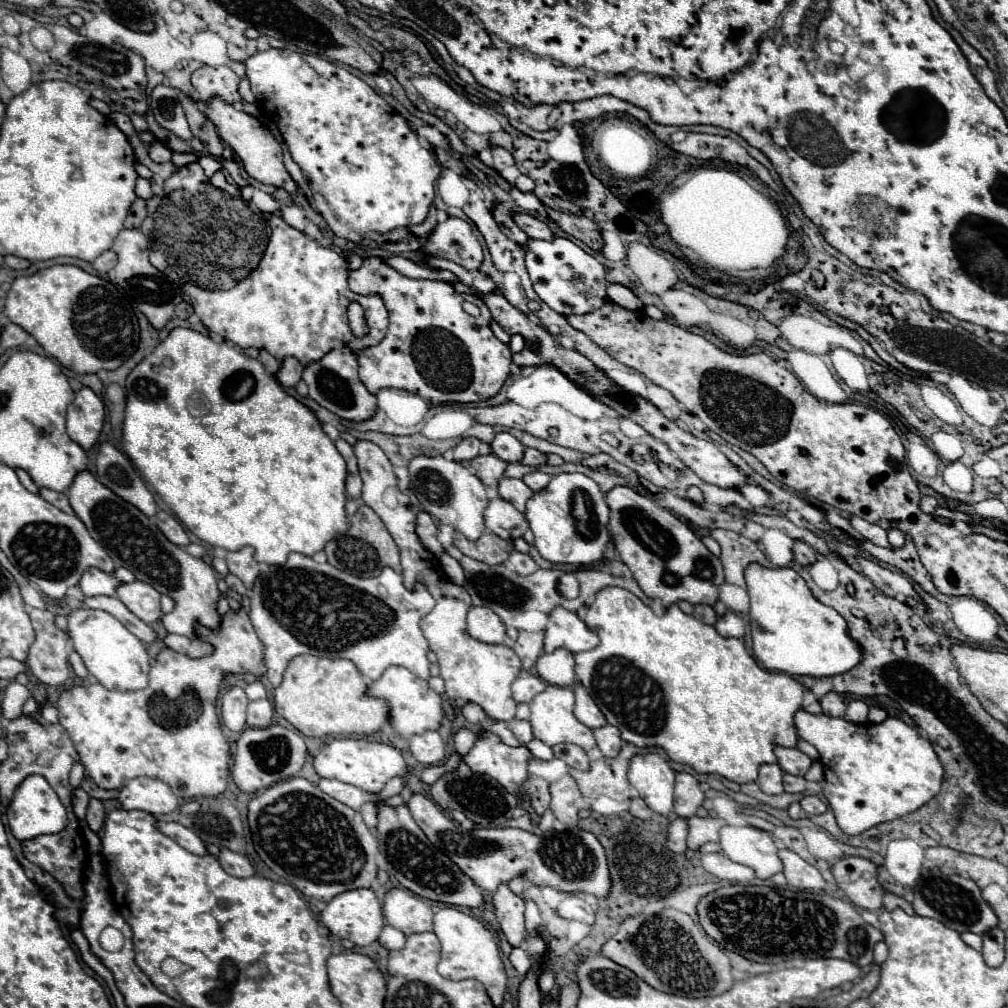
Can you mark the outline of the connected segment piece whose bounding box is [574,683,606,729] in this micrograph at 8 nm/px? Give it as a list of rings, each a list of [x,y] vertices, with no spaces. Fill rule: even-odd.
[[[578,683],[574,687],[574,695],[576,695],[576,703],[574,703],[574,717],[584,723],[590,729],[602,727],[606,725],[604,715],[600,713],[600,709],[596,707],[596,703],[592,701],[592,697],[588,697],[588,691]]]

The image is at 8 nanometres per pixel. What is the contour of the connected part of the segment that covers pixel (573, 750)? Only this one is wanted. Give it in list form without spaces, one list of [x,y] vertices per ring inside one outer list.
[[[556,745],[554,753],[558,759],[562,759],[568,767],[578,769],[578,771],[588,771],[590,769],[590,759],[584,749],[578,745]]]

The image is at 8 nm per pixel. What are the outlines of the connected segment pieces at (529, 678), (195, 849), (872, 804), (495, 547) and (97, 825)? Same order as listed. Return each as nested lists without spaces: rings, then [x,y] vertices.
[[[520,675],[514,685],[512,685],[512,691],[514,691],[514,701],[516,703],[530,703],[540,691],[544,691],[546,683],[540,679],[540,677],[534,677],[534,675]]]
[[[158,823],[158,829],[160,829],[164,835],[172,837],[178,845],[182,845],[184,849],[188,849],[190,853],[208,855],[204,841],[202,841],[196,833],[192,833],[190,829],[186,829],[184,825],[176,825],[176,823]]]
[[[798,711],[794,725],[798,735],[820,753],[826,781],[824,797],[846,835],[860,835],[874,825],[908,815],[940,791],[944,767],[930,741],[922,739],[910,725],[896,717],[888,717],[878,725],[854,725],[846,719]]]
[[[454,533],[454,545],[466,555],[476,561],[482,561],[486,565],[498,565],[506,563],[508,555],[514,551],[512,541],[500,541],[500,537],[492,533],[484,533],[480,541],[468,541],[466,537],[460,537],[460,533]]]
[[[90,799],[90,803],[88,803],[88,811],[86,811],[88,827],[90,827],[92,831],[100,833],[102,825],[104,825],[104,819],[106,819],[106,811],[104,811],[102,801],[98,801],[98,799]]]

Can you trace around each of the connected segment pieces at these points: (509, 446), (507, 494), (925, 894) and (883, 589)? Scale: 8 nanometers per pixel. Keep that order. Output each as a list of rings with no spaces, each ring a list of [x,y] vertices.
[[[498,433],[490,443],[490,447],[492,447],[492,453],[506,463],[516,463],[524,455],[524,445],[510,433]]]
[[[502,477],[498,483],[498,495],[504,501],[510,501],[520,513],[524,513],[524,505],[526,505],[528,497],[532,497],[532,491],[530,491],[530,487],[526,487],[522,483],[522,479]]]
[[[932,869],[930,873],[926,873],[924,877],[918,879],[918,883],[914,887],[912,907],[914,907],[916,915],[932,917],[958,933],[972,931],[976,935],[982,935],[988,929],[992,929],[994,925],[998,925],[998,917],[994,915],[992,907],[982,899],[980,887],[972,879],[966,879],[960,875],[944,875],[938,869]]]
[[[856,557],[856,561],[860,563],[862,573],[874,583],[874,587],[880,593],[884,593],[888,597],[894,597],[894,599],[900,599],[900,601],[904,601],[906,597],[914,597],[916,601],[922,601],[918,597],[918,593],[914,591],[914,585],[902,573],[886,569],[886,567],[880,567],[878,563],[868,561],[864,557]]]

